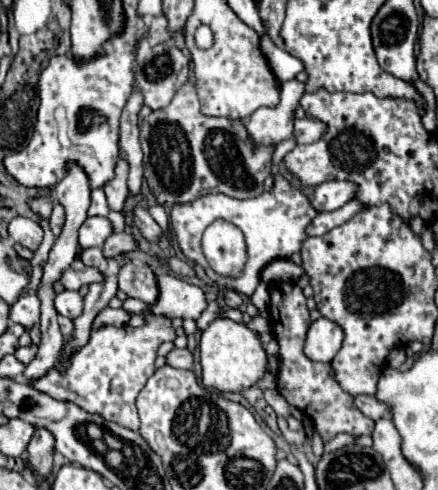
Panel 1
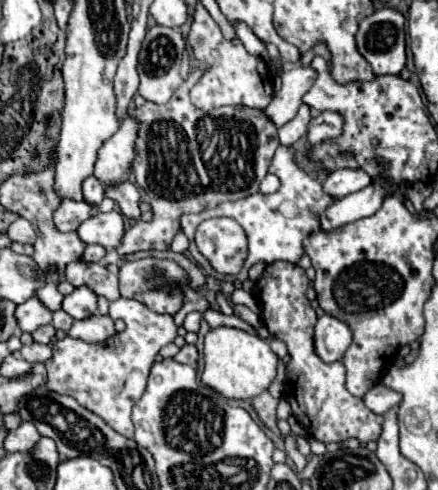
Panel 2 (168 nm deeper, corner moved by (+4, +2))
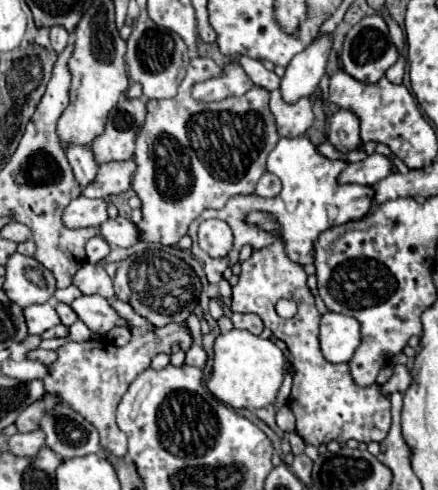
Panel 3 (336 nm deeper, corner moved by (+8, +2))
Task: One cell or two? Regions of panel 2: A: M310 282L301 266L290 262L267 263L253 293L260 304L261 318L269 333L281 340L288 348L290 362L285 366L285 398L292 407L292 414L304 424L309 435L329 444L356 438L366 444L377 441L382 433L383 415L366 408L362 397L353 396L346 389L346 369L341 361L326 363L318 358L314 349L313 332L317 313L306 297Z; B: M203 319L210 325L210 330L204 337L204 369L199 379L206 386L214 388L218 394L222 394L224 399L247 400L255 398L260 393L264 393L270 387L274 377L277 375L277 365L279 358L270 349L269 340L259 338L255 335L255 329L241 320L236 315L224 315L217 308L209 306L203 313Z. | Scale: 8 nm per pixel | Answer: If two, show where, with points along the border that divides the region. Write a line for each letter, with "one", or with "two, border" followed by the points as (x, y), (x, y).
A: one
B: two, border (211, 329), (218, 325), (230, 325), (254, 334)

